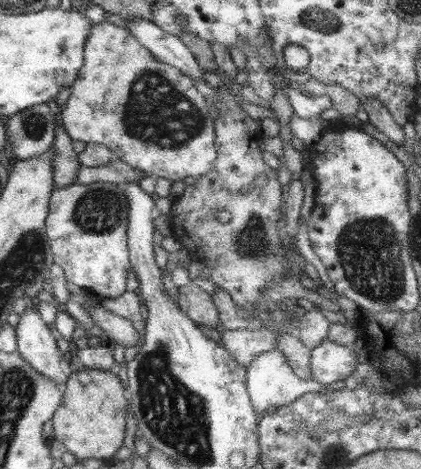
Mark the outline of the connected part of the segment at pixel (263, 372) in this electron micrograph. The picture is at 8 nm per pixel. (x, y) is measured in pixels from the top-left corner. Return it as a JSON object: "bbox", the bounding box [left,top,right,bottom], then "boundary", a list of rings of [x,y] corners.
{"bbox":[245,349,327,414],"boundary":[[[275,349],[255,356],[245,366],[245,369],[245,387],[255,413],[263,414],[276,407],[287,405],[301,397],[303,393],[319,393],[319,391],[327,389],[326,385],[322,385],[313,379],[305,380],[297,377],[291,371],[288,361],[283,357],[283,354]]]}

